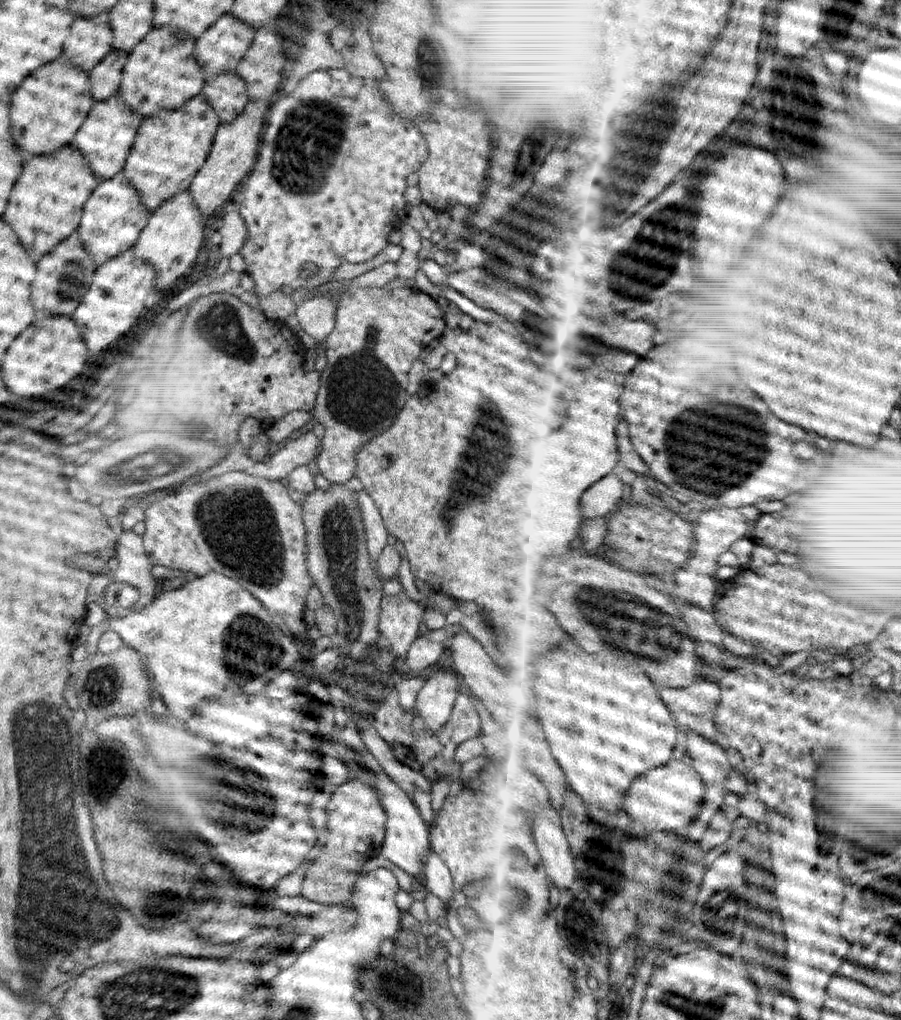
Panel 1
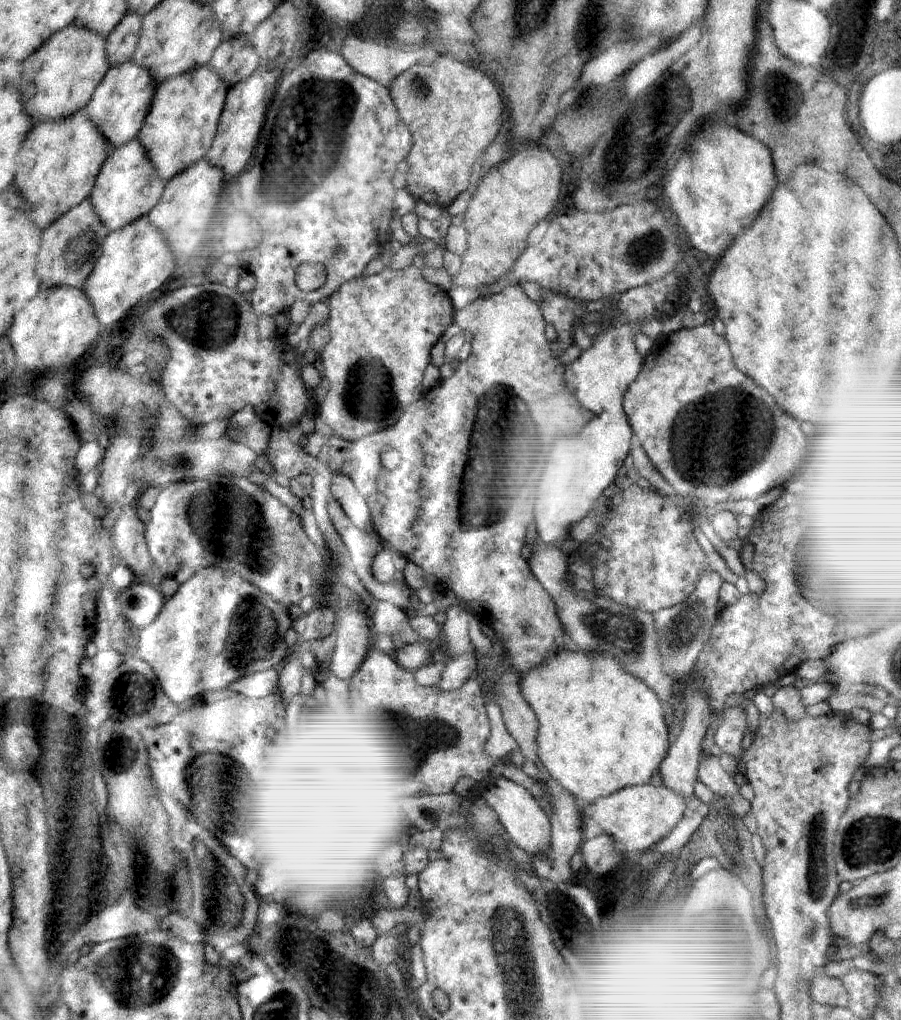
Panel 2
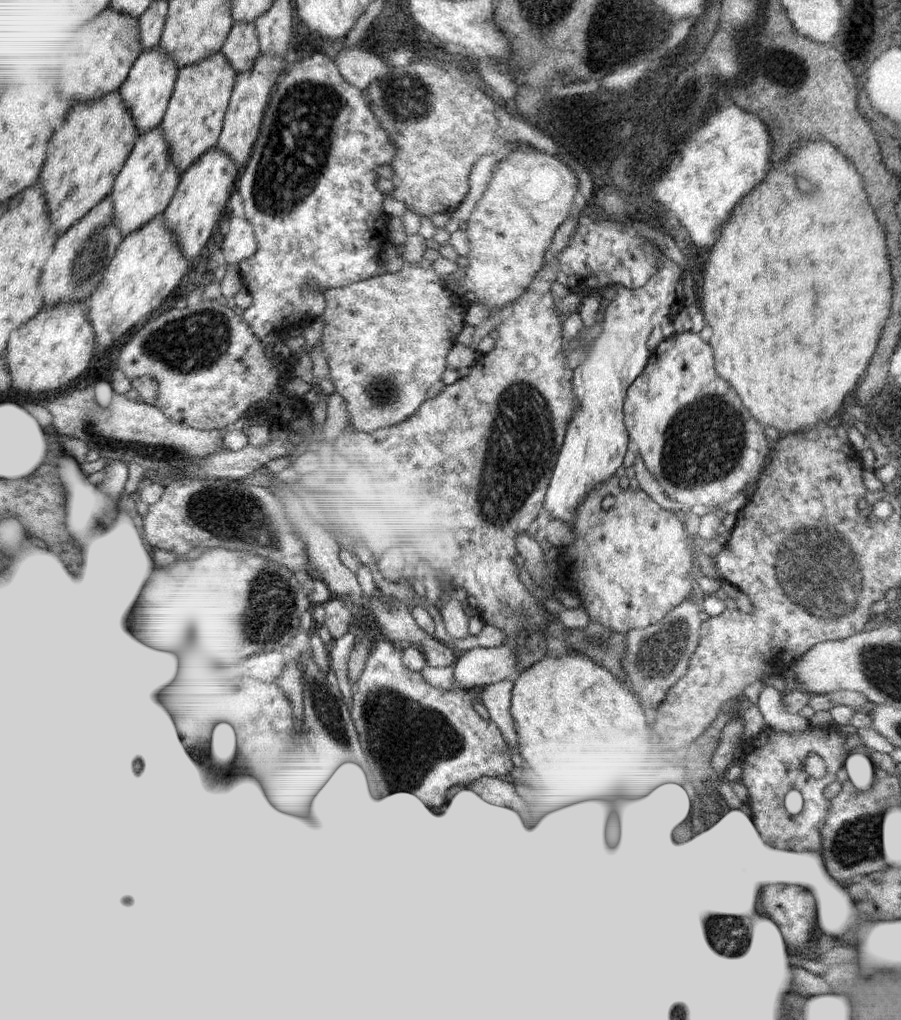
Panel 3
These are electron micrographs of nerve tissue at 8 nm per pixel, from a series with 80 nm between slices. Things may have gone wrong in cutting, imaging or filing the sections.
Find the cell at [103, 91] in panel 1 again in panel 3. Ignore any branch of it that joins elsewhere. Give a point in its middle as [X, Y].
[152, 25]

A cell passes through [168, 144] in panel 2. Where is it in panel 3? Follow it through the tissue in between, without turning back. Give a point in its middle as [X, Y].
[196, 115]

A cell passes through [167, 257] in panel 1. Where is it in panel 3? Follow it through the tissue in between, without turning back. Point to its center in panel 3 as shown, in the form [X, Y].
[202, 194]

